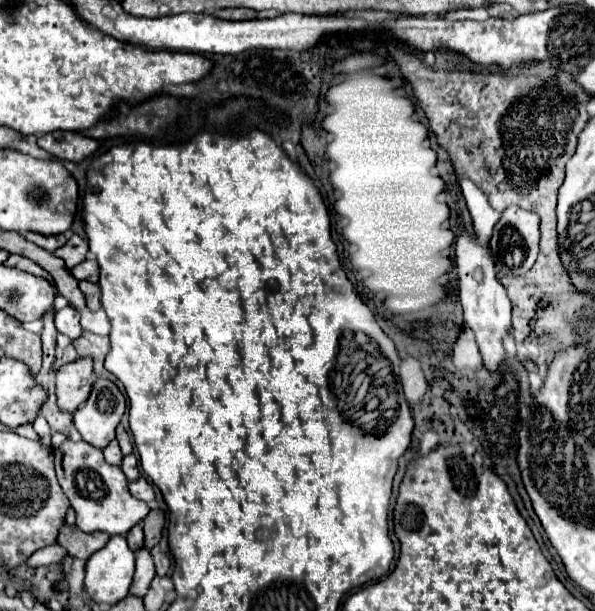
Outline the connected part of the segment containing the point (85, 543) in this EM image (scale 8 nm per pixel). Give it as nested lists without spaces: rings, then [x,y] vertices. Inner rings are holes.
[[[64,525],[58,537],[58,543],[68,549],[70,557],[80,557],[80,559],[88,559],[92,553],[96,553],[98,549],[102,549],[108,543],[110,535],[102,533],[102,531],[94,531],[94,533],[82,533],[76,527],[68,527]]]

